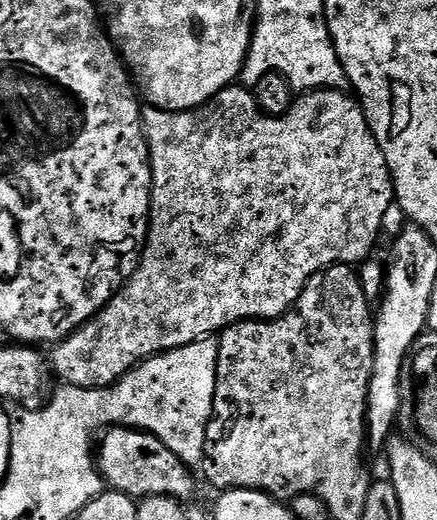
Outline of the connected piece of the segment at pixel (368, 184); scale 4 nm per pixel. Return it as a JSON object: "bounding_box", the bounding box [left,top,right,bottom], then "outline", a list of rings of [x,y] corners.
{"bounding_box":[48,86,395,388],"outline":[[[231,86],[222,88],[210,100],[188,110],[170,112],[167,108],[143,107],[142,128],[146,132],[152,170],[150,229],[146,231],[146,243],[142,245],[142,254],[134,273],[107,302],[106,307],[73,334],[53,345],[51,352],[54,353],[49,353],[48,359],[55,377],[63,385],[71,384],[77,388],[109,388],[121,376],[125,376],[151,356],[213,337],[230,325],[240,324],[244,320],[274,320],[277,316],[282,316],[294,307],[304,286],[321,268],[330,268],[333,264],[361,265],[369,257],[366,255],[373,250],[378,236],[380,237],[384,214],[395,203],[394,183],[390,177],[388,162],[384,158],[384,150],[380,150],[380,142],[376,142],[372,134],[361,103],[346,92],[308,92],[299,95],[284,115],[270,116],[262,111],[249,87]]]}

